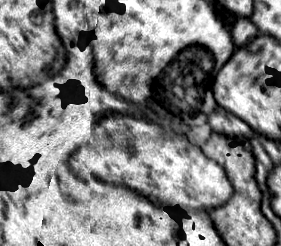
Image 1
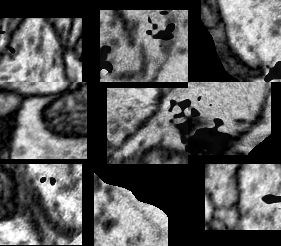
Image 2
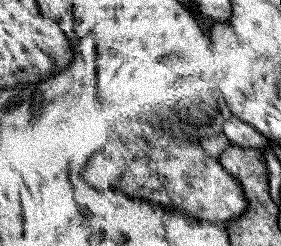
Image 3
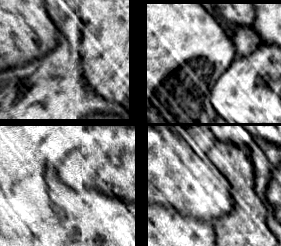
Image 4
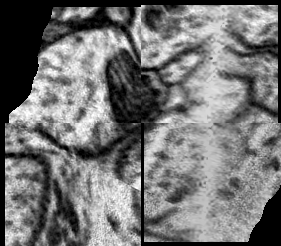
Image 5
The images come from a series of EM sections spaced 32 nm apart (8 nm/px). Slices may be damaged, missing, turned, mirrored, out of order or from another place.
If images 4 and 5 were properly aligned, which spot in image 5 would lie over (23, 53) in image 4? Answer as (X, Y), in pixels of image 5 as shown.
(37, 196)

